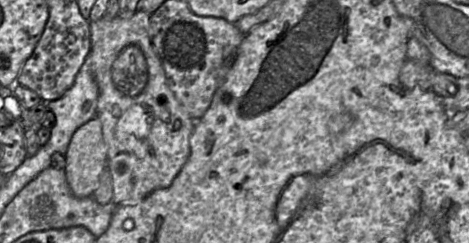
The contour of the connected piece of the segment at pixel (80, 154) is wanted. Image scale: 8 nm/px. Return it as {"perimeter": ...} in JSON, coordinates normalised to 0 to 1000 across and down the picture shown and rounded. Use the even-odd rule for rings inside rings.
{"perimeter":[[[200,481],[156,551],[139,642],[139,716],[154,794],[166,815],[196,807],[211,761],[217,708],[228,695],[228,601],[215,498]]]}

